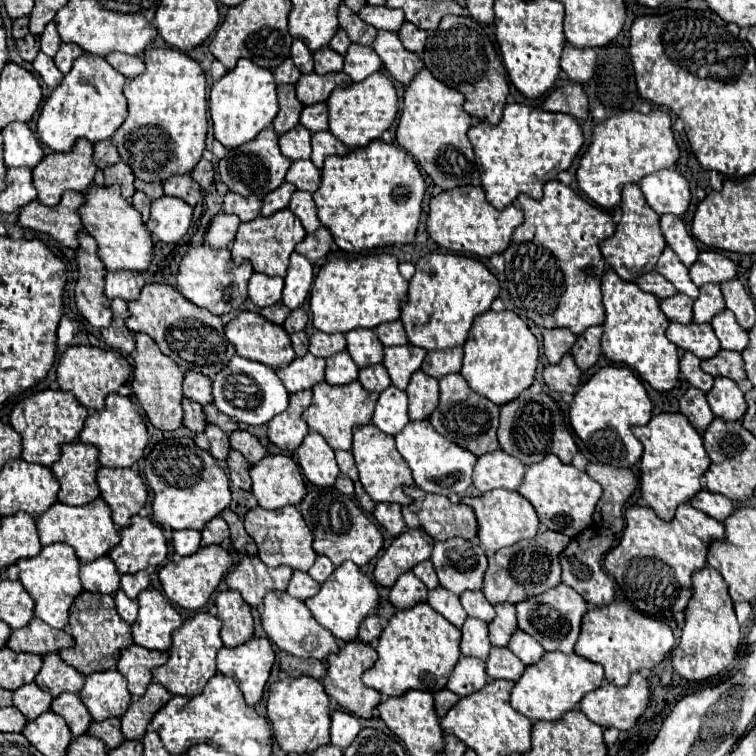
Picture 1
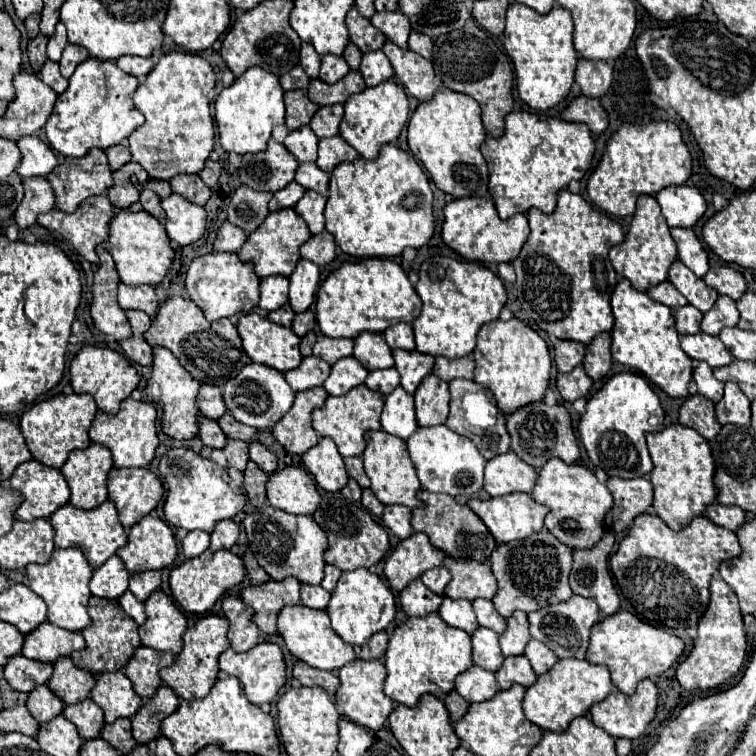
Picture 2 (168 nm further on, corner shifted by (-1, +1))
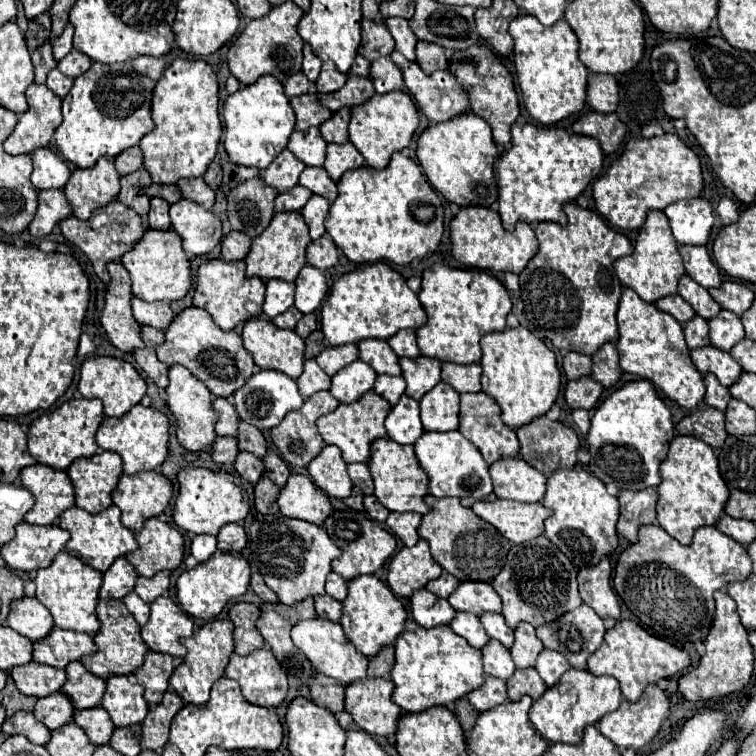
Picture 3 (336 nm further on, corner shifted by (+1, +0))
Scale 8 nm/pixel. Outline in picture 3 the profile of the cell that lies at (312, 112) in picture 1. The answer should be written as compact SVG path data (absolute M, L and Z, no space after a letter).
M347 107L339 109L337 113L333 113L325 123L321 123L319 131L323 135L323 139L327 143L347 143L347 123L349 123L349 111Z

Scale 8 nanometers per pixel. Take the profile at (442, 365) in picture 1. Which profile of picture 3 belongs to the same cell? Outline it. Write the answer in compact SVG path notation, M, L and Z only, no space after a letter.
M443 363L441 365L441 379L449 383L457 393L477 393L481 391L481 367L477 363L471 365L457 365L457 363Z

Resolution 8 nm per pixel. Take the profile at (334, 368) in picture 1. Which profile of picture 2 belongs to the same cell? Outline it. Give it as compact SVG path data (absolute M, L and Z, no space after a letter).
M349 356L349 358L343 358L337 364L333 364L331 376L325 380L323 388L331 396L343 396L351 388L363 384L365 378L367 378L367 374L369 374L367 368L363 368L359 360L355 360L353 356Z

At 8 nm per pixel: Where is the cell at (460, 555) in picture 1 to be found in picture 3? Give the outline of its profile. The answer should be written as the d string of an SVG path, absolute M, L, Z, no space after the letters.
M463 581L447 597L447 601L455 611L467 611L473 615L481 615L485 611L501 611L501 597L487 581Z

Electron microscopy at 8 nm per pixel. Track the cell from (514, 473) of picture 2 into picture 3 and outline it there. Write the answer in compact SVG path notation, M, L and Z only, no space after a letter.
M503 457L489 465L493 493L499 499L535 503L545 495L547 477L525 463L521 457Z

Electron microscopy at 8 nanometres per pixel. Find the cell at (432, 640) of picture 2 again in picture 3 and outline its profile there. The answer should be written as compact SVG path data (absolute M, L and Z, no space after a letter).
M447 625L433 629L405 631L395 641L395 663L391 669L395 683L391 699L407 713L419 713L433 705L451 705L459 697L467 695L473 687L479 687L485 679L481 651L471 647L467 639L455 635Z

